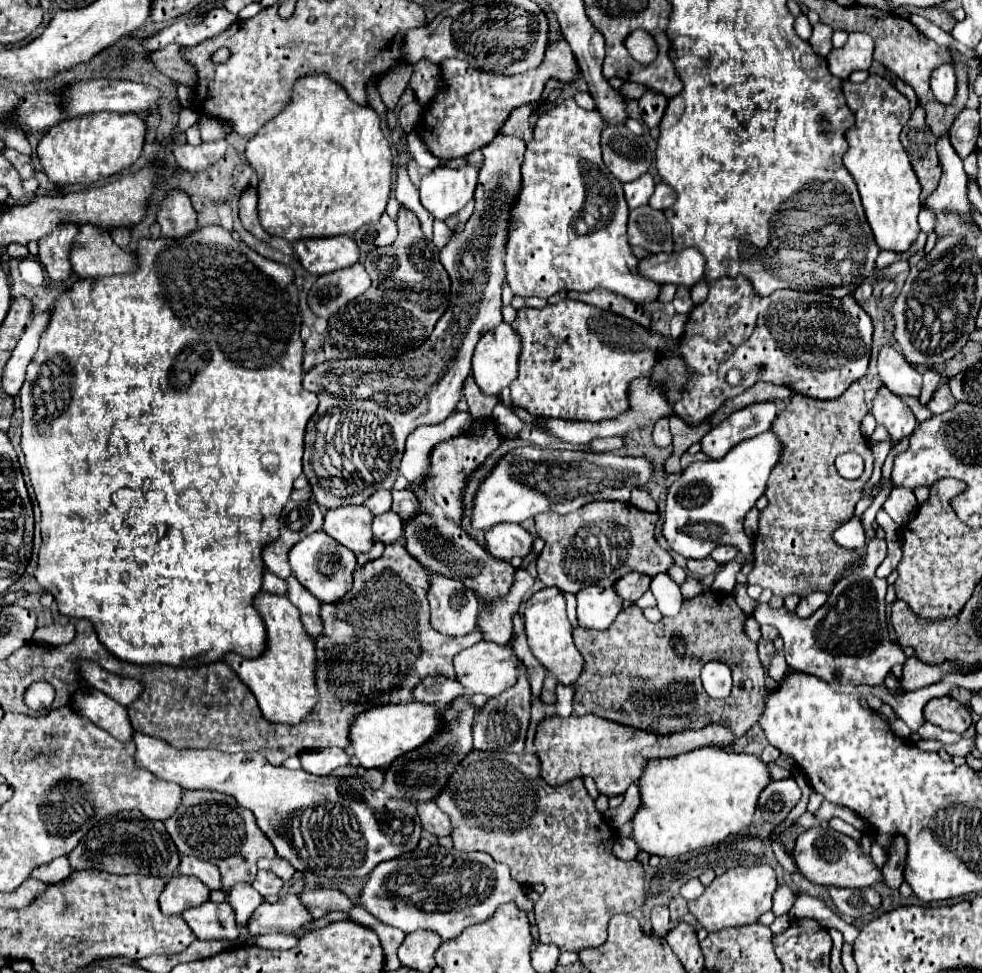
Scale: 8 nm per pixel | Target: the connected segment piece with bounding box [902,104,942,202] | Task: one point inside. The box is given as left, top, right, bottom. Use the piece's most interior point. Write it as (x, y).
(920, 144)

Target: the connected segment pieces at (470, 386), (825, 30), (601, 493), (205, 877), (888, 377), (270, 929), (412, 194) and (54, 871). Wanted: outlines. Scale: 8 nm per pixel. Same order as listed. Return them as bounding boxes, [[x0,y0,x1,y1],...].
[[464,376,500,418],[810,22,832,56],[472,446,654,530],[178,856,220,890],[878,348,922,396],[248,894,310,936],[394,152,432,238],[30,856,72,884]]

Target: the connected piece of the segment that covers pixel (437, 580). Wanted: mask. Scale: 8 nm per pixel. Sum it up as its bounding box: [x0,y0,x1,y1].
[430,576,480,636]

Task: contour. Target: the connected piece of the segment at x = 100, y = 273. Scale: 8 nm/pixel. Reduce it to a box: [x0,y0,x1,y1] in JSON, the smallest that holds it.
[70,226,138,278]

